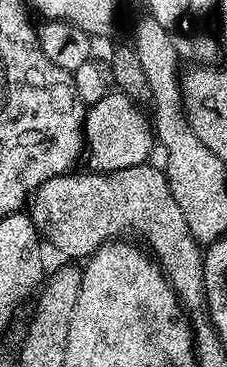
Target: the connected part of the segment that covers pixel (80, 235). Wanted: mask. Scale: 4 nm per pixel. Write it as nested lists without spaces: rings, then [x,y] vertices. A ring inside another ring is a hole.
[[[151,162],[134,165],[130,169],[117,171],[97,171],[88,169],[85,175],[69,173],[52,177],[46,181],[32,195],[27,204],[26,213],[34,221],[36,231],[41,240],[48,243],[68,261],[87,261],[99,247],[109,241],[119,240],[121,237],[135,237],[137,240],[145,239],[147,250],[151,258],[155,259],[164,269],[165,275],[172,288],[176,290],[181,303],[189,312],[196,311],[205,306],[204,301],[204,253],[201,244],[191,235],[186,218],[170,191],[170,185],[165,172],[158,166],[152,167]]]

